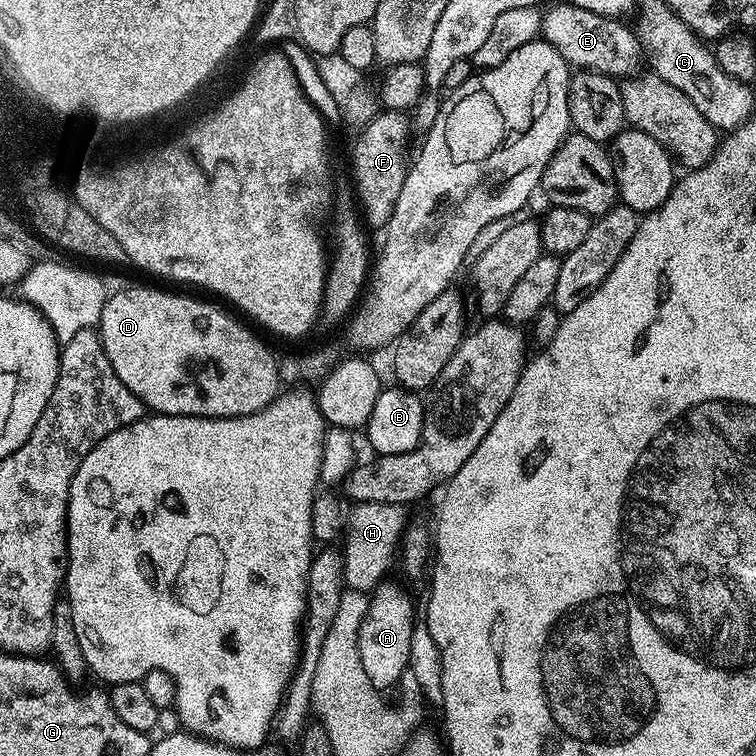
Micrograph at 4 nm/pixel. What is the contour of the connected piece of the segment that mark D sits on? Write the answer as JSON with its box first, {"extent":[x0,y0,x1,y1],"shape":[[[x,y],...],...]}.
{"extent":[98,288,282,416],"shape":[[[124,288],[121,292],[113,291],[102,307],[98,331],[106,358],[110,358],[110,366],[114,366],[114,374],[118,374],[124,385],[143,402],[145,409],[153,413],[162,416],[249,416],[262,410],[271,400],[281,395],[282,383],[277,357],[272,357],[271,350],[250,329],[243,328],[234,317],[227,316],[222,309],[215,308],[204,300],[195,300],[192,296],[179,296],[176,292],[163,292],[160,288]]]}

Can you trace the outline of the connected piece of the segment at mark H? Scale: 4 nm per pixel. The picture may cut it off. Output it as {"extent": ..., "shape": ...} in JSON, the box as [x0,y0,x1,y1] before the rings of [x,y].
{"extent":[342,503,408,594],"shape":[[[355,503],[352,508],[346,518],[346,546],[342,548],[344,582],[349,588],[368,594],[387,577],[385,574],[391,564],[393,567],[408,518],[405,518],[405,509],[401,505]]]}

